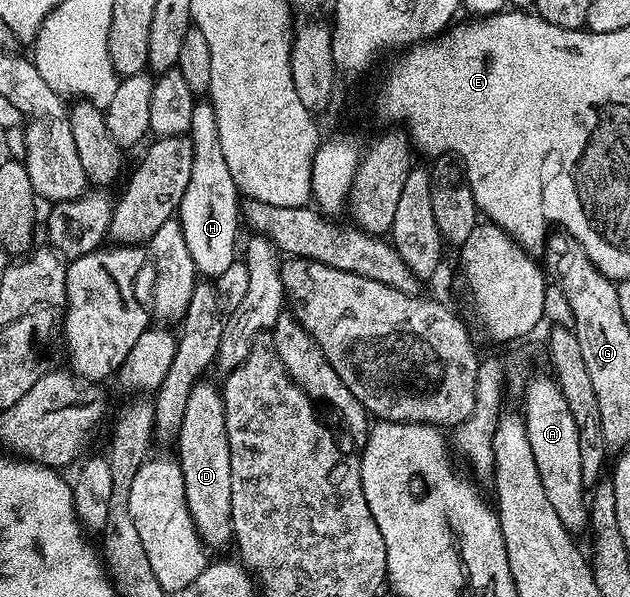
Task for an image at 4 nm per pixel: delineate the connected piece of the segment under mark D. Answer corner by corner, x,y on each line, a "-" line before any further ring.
199,380
189,390
184,418
176,439
176,461
181,468
181,475
184,476
185,499
193,526
207,549
214,550
226,545
229,547
233,541
232,474
221,389
206,381

